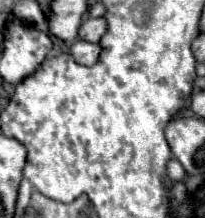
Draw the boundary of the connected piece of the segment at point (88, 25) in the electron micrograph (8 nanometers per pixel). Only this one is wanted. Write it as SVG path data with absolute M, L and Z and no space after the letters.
M89 17L79 27L79 39L89 41L89 43L99 43L99 39L103 37L105 31L107 31L107 21L103 17L99 17L99 19Z

